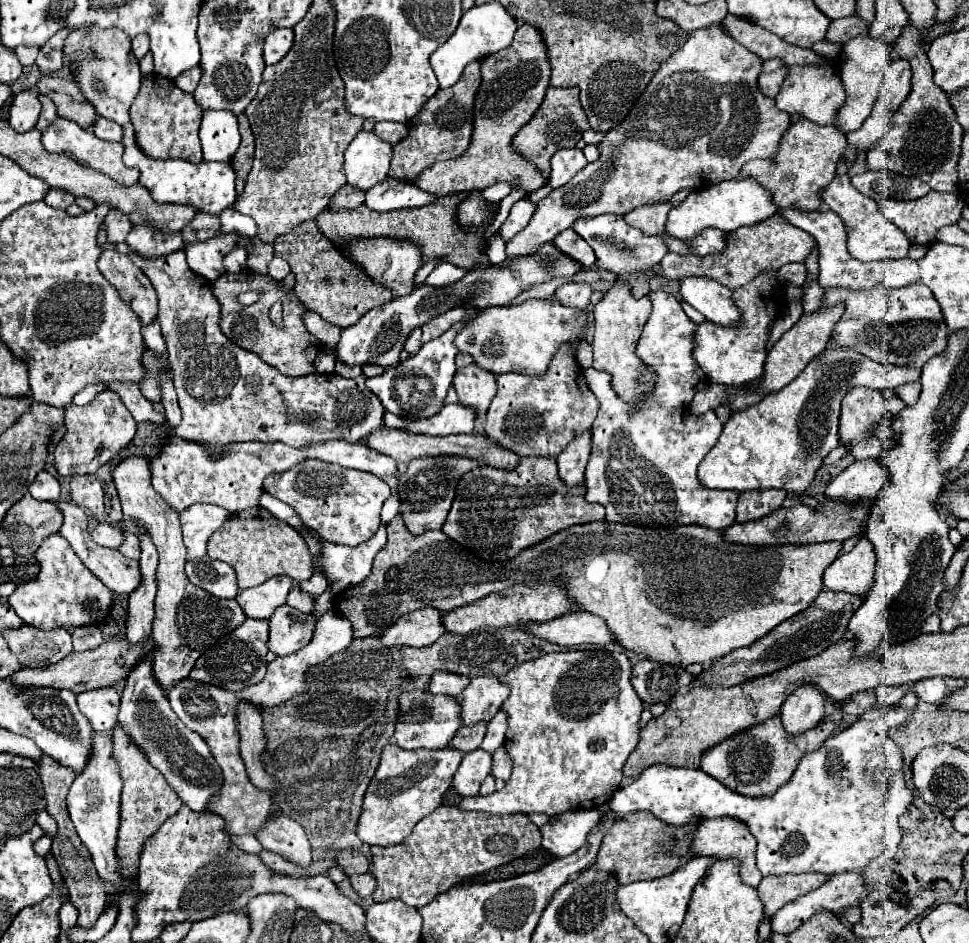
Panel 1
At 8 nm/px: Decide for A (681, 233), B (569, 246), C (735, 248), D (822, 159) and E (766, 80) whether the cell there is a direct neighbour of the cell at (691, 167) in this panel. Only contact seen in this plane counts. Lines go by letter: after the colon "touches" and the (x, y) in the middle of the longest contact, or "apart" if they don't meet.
A: touches (713, 184)
B: touches (560, 232)
C: apart
D: touches (764, 158)
E: touches (759, 87)

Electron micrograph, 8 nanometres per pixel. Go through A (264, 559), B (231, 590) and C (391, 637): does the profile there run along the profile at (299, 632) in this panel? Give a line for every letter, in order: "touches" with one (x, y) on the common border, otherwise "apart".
A: apart
B: apart
C: apart

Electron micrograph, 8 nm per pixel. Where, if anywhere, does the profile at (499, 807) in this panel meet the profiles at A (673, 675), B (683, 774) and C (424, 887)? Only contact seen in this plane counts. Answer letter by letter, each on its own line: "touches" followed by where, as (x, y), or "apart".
A: touches (635, 689)
B: touches (613, 795)
C: touches (490, 813)

